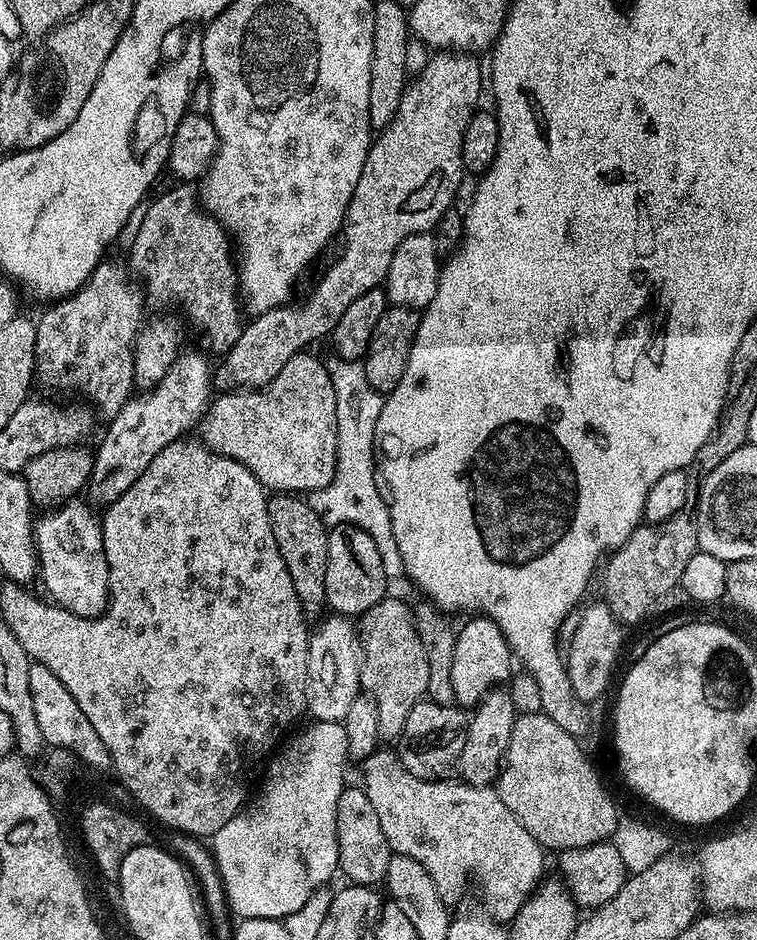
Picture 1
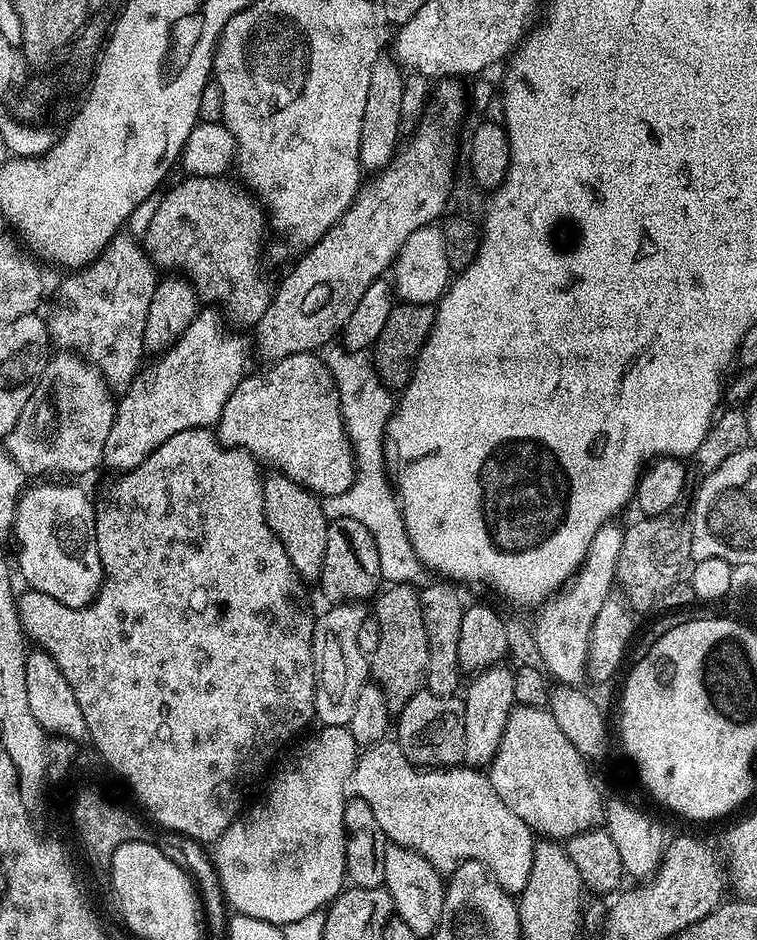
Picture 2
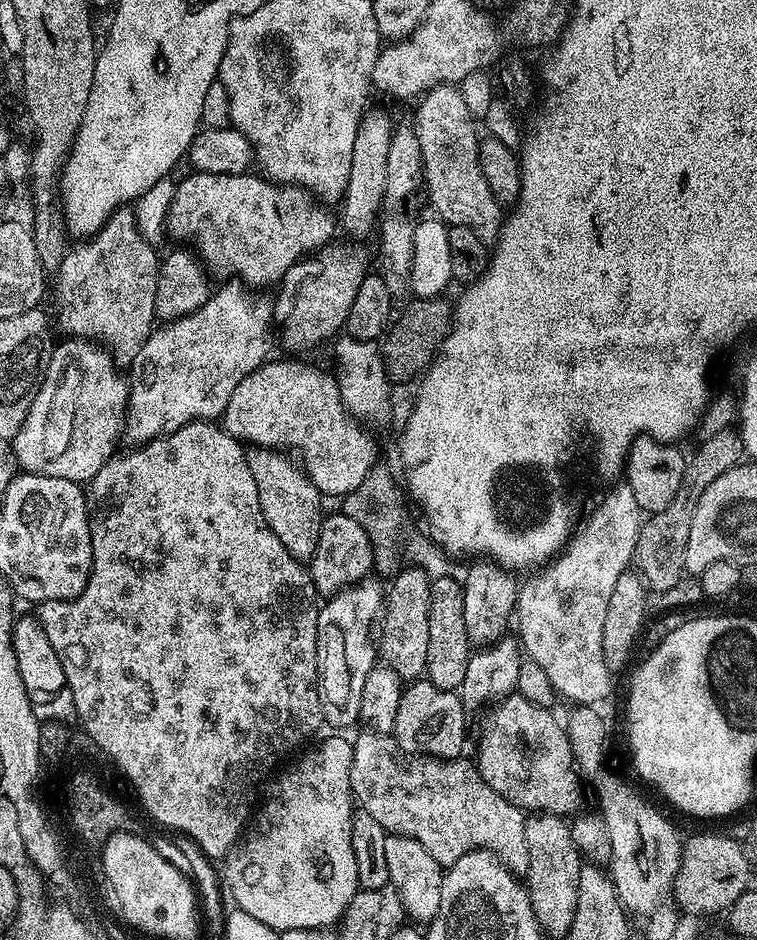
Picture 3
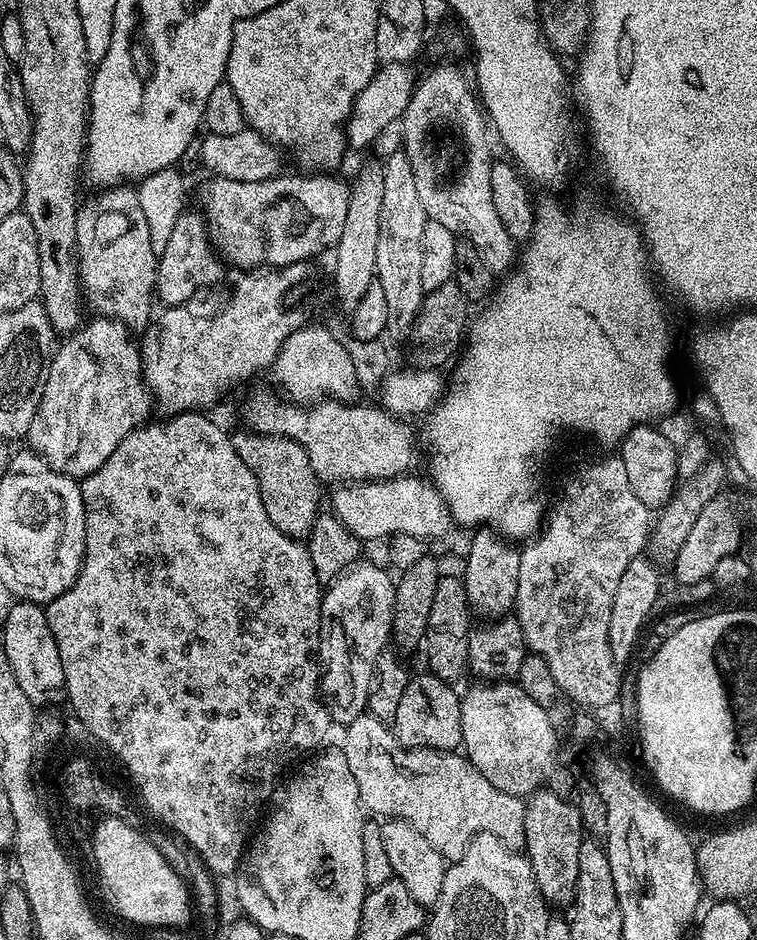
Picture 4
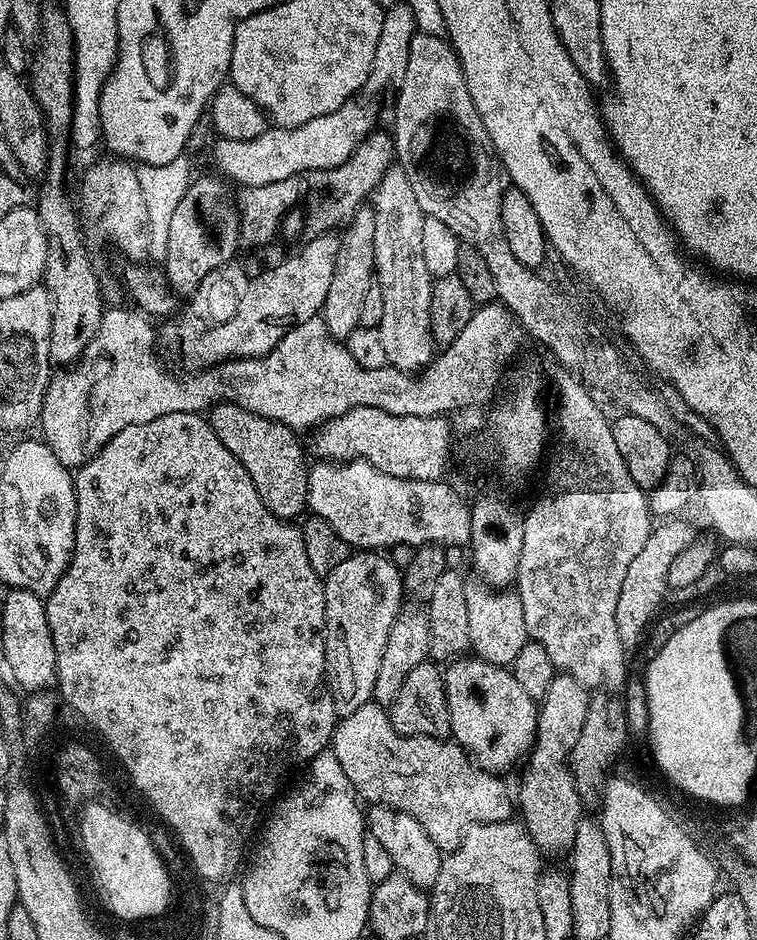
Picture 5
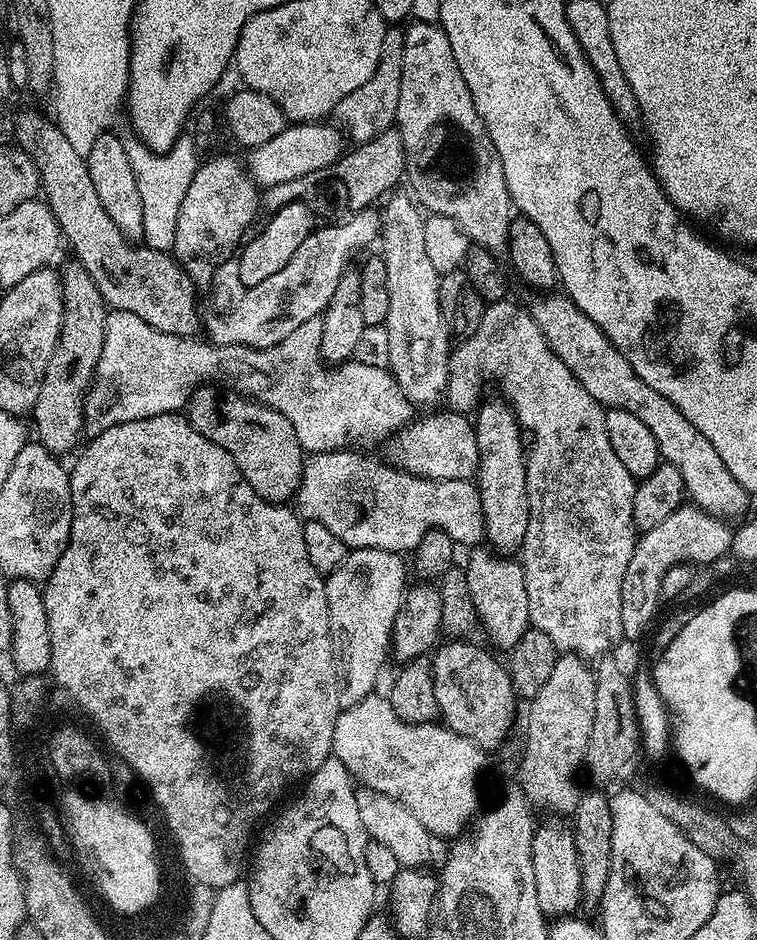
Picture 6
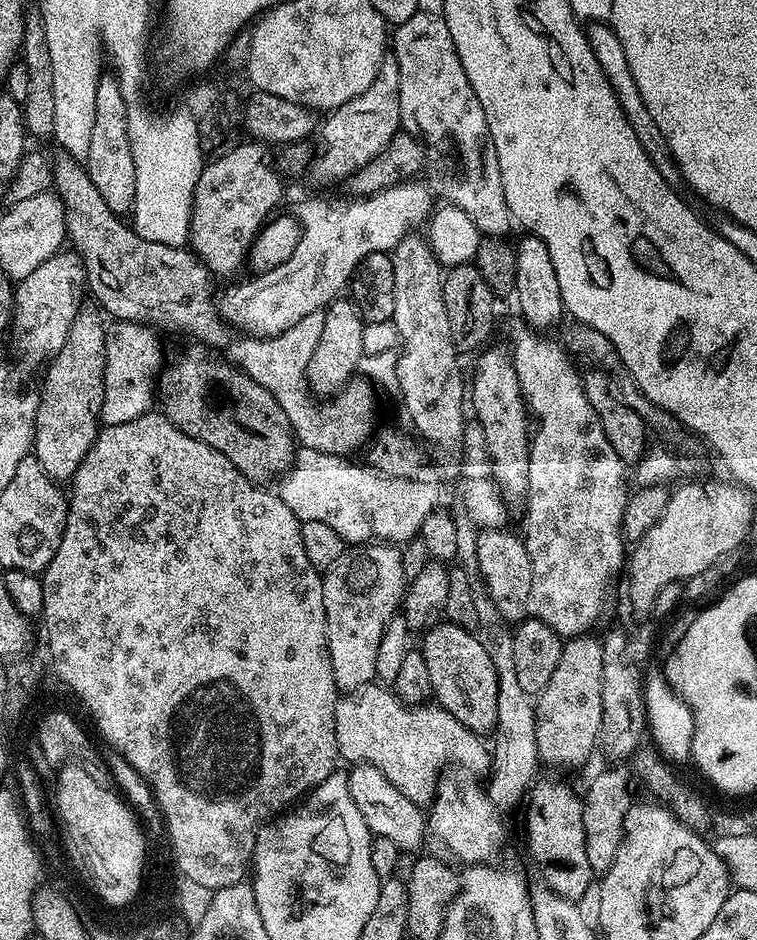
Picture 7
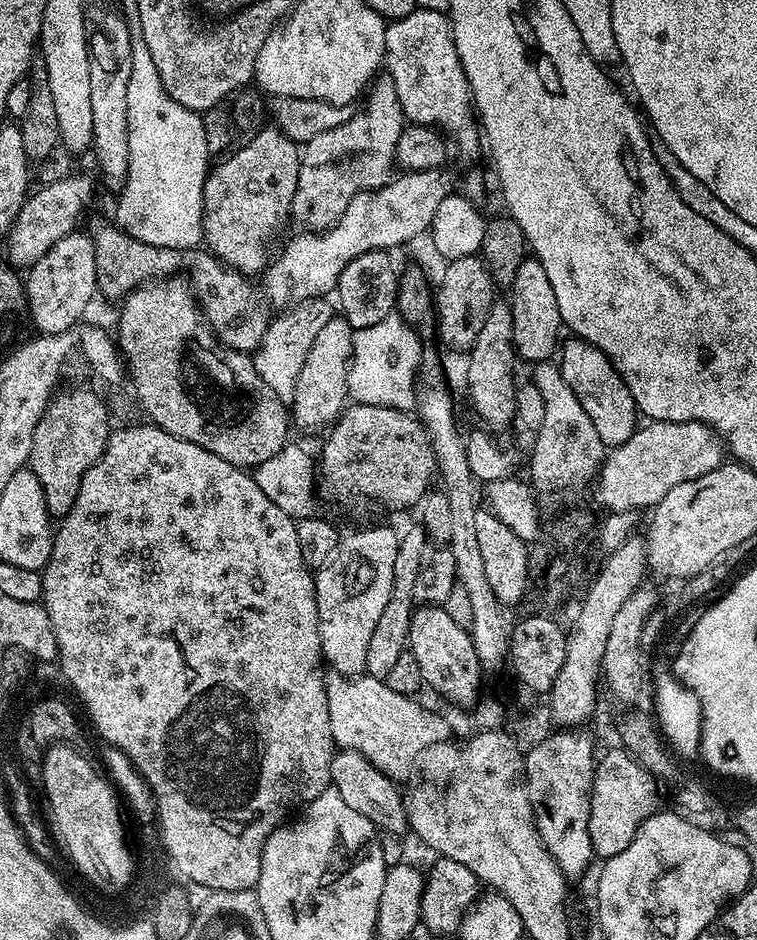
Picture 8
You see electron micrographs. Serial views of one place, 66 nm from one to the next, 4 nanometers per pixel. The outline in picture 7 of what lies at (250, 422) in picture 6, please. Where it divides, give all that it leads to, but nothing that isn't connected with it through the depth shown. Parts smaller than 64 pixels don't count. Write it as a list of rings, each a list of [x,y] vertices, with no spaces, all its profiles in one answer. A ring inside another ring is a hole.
[[[192,346],[180,356],[177,364],[169,363],[158,380],[158,392],[164,396],[162,411],[178,430],[214,446],[246,479],[261,486],[275,481],[294,463],[298,447],[292,434],[290,418],[282,406],[258,382],[250,379],[227,359],[215,360],[213,353],[203,346]]]

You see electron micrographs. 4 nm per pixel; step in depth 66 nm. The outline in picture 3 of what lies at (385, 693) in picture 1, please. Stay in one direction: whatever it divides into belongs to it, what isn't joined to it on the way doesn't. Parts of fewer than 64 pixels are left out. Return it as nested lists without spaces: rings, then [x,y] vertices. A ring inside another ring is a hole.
[[[403,568],[391,577],[392,585],[387,585],[384,593],[382,623],[378,628],[378,656],[387,668],[400,676],[401,681],[411,682],[425,675],[426,646],[430,642],[428,599],[432,580],[421,568]]]

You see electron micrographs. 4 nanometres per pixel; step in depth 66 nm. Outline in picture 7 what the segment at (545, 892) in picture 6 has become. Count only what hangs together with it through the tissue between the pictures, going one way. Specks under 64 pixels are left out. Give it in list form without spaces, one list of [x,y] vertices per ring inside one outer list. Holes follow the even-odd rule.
[[[540,778],[533,783],[526,797],[527,808],[528,817],[524,820],[524,828],[528,831],[528,850],[544,867],[543,883],[562,898],[580,902],[594,879],[590,857],[586,854],[586,826],[582,826],[584,801],[581,793],[576,793],[564,780]]]

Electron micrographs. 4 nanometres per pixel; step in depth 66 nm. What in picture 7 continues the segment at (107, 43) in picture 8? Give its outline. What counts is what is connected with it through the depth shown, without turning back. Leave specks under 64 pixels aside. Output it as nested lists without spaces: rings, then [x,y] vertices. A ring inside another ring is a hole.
[[[101,75],[95,98],[94,130],[90,130],[90,150],[82,163],[88,169],[90,182],[102,194],[106,206],[117,214],[131,213],[134,206],[134,154],[128,137],[128,113],[120,81],[115,75]]]

